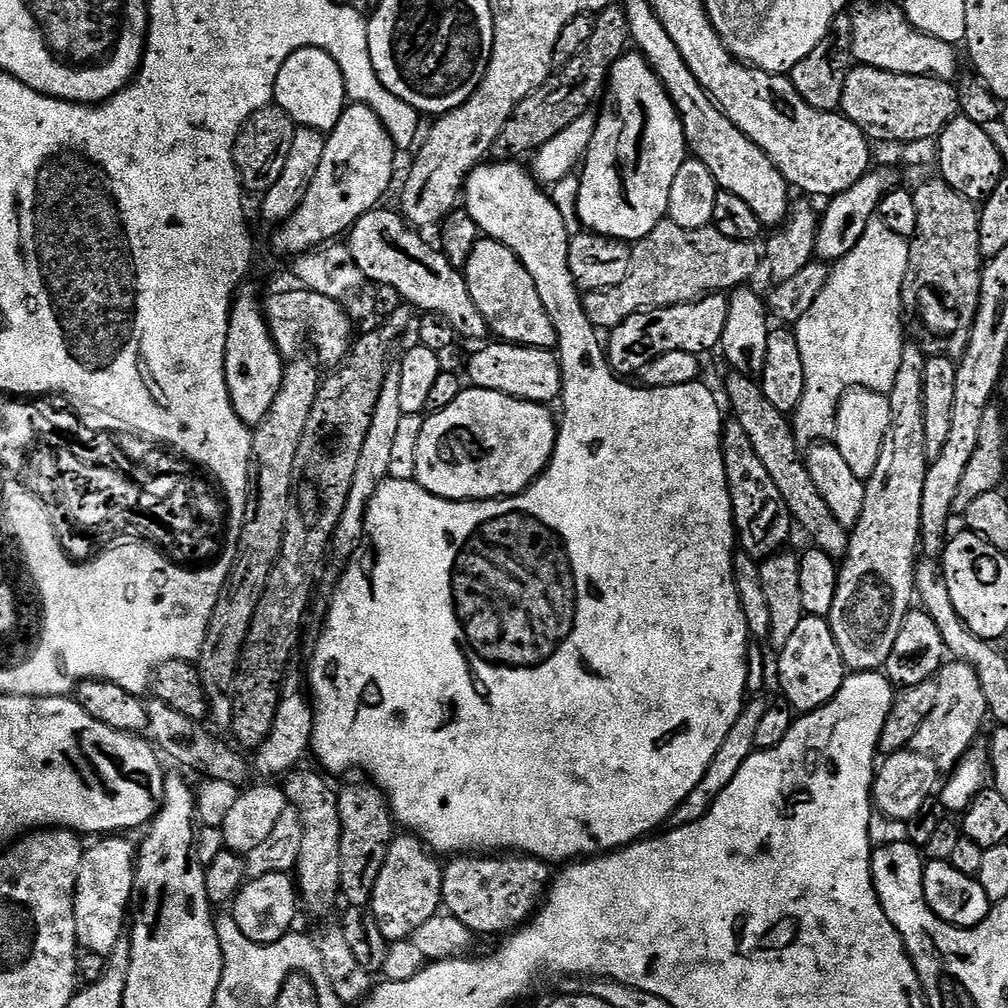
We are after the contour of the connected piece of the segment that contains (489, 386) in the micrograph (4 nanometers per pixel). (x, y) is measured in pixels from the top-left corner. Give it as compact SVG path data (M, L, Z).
M507 342L485 343L468 360L467 383L482 390L498 390L519 400L551 405L551 400L561 395L562 377L560 362L555 351L547 348L525 348L522 344Z

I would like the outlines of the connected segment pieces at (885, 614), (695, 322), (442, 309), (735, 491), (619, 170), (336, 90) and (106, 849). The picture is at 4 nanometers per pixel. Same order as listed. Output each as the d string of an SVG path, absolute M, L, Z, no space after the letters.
M905 343L902 350L902 366L898 366L898 378L894 378L892 391L887 393L890 402L890 430L886 430L886 442L882 442L882 455L874 474L866 481L866 502L862 502L862 518L850 529L848 553L839 565L838 590L834 590L834 606L830 606L827 622L834 630L834 642L842 650L845 669L852 672L875 672L883 669L898 630L914 604L916 586L916 548L921 547L922 490L926 490L926 474L930 457L926 450L926 418L924 417L924 375L926 374L926 352L919 343Z
M724 294L704 296L692 304L679 304L669 308L651 308L649 312L636 312L626 322L611 329L606 336L608 364L621 378L639 374L654 358L667 352L682 350L705 354L726 336L729 297Z
M377 206L362 214L362 218L352 223L346 236L347 248L365 281L373 280L373 285L392 288L405 305L421 313L442 314L442 318L454 326L457 337L483 341L489 335L488 323L482 318L478 306L474 306L474 298L470 298L463 271L455 268L439 247L431 248L399 211L391 212L384 207Z
M734 418L729 419L724 425L724 433L720 436L722 458L726 466L726 478L730 490L732 503L732 517L736 523L736 538L739 547L746 554L750 554L757 562L763 562L770 556L776 555L785 547L788 535L794 529L794 521L786 502L774 486L774 478L762 466L762 458L750 443L746 430Z
M625 54L620 57L618 62L614 62L612 72L608 75L606 91L602 96L602 105L604 109L598 112L596 119L596 129L592 135L592 141L588 147L588 154L582 161L582 171L580 176L580 189L576 192L576 216L581 220L583 227L589 232L594 232L598 236L609 236L611 240L622 240L625 242L635 242L646 238L646 234L650 234L650 230L654 230L654 226L658 226L658 222L665 219L670 206L670 186L674 186L674 178L678 174L678 170L682 170L684 161L689 155L688 144L684 140L684 131L682 130L682 122L680 116L676 113L674 102L669 98L668 91L662 86L662 82L656 77L656 71L644 61L644 57L639 54Z
M303 48L286 62L282 62L282 70L278 70L276 79L275 107L282 109L288 117L301 128L312 128L316 132L329 133L338 126L338 118L342 118L348 100L348 91L342 78L342 70L326 50Z
M120 834L97 840L100 841L93 848L89 847L85 851L82 866L78 870L74 922L77 945L85 952L93 952L106 958L126 932L126 917L133 903L132 887L136 877L138 848Z

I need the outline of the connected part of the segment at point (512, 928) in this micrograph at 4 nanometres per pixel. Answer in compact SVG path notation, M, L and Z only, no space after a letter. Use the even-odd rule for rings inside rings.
M460 854L443 865L442 908L477 937L503 937L524 927L549 887L549 865L523 854Z

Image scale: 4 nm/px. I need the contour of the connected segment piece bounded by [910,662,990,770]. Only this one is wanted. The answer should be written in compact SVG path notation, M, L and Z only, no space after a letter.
M948 662L938 673L938 702L930 710L930 718L922 722L922 730L914 734L910 748L921 752L936 763L937 769L952 770L977 743L976 735L989 719L988 703L982 694L982 682L970 665L963 662Z

